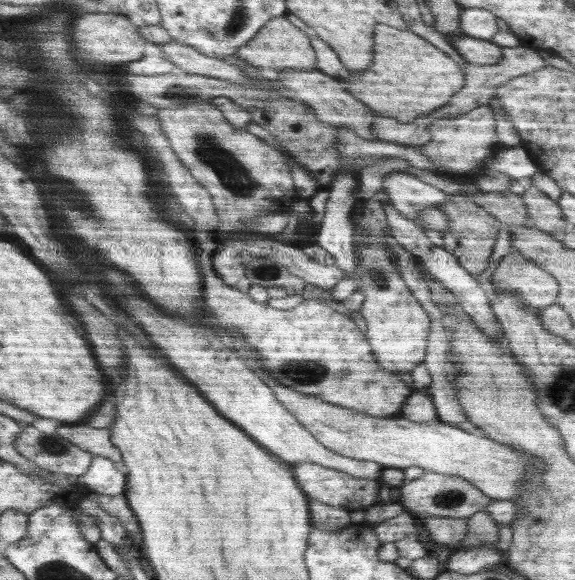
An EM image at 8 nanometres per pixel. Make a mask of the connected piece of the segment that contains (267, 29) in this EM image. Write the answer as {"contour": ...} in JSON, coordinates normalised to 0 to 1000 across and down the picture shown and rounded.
{"contour":[[[497,29],[471,31],[430,76],[412,86],[407,97],[437,114],[456,117],[463,126],[496,119],[536,122],[550,117],[550,93],[541,83],[541,71],[530,62],[530,55],[523,55]]]}

